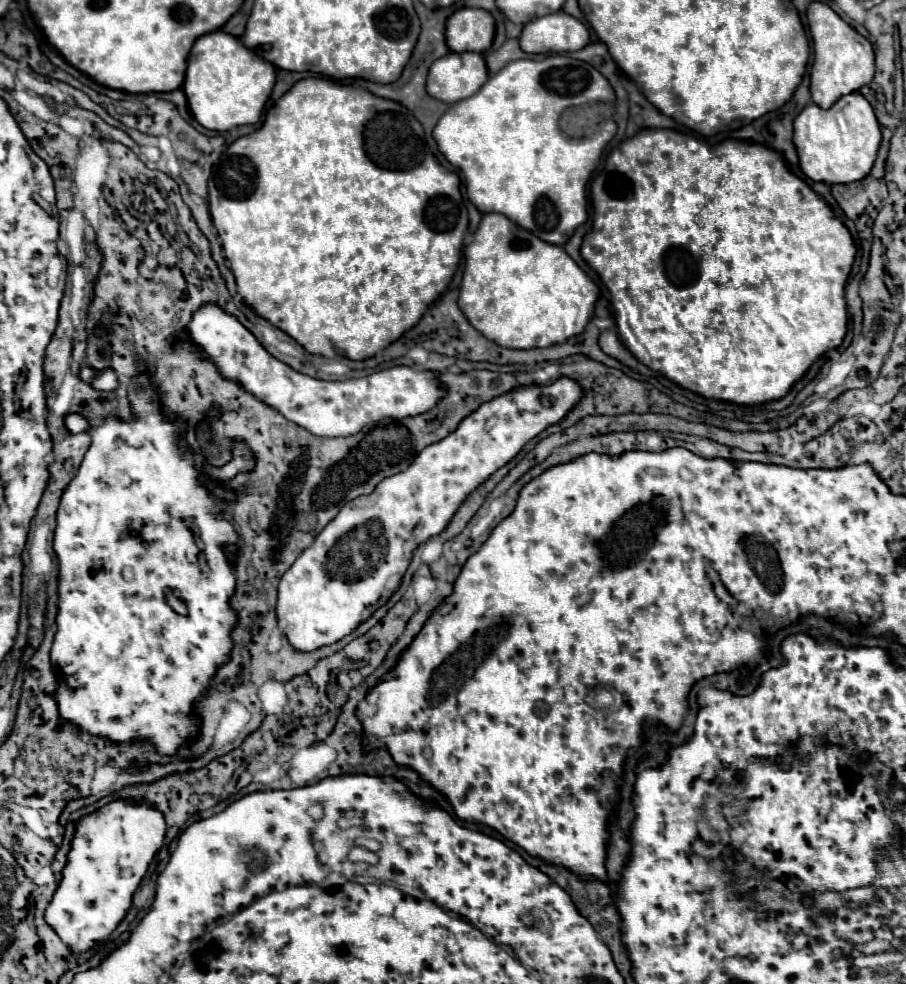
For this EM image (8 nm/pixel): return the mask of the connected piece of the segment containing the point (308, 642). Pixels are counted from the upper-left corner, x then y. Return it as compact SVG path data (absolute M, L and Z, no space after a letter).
M562 377L552 385L530 385L516 389L516 393L508 393L508 397L496 397L496 401L480 405L480 409L476 409L472 417L466 417L444 441L424 449L404 473L384 479L368 497L358 497L344 505L344 509L322 529L314 545L302 551L278 583L276 615L288 643L296 651L316 651L350 635L398 589L416 547L442 533L462 501L492 473L510 463L530 439L540 435L548 425L558 423L572 405L576 405L576 397L580 397L580 385L576 385L576 381L568 381L568 377Z

